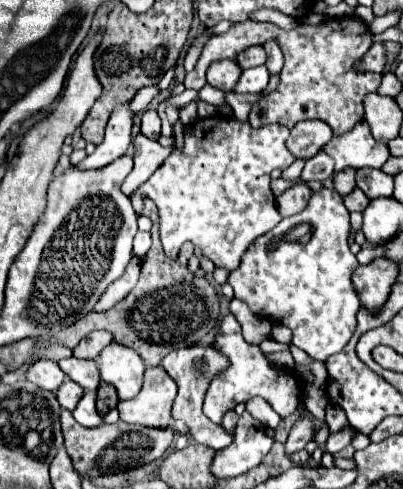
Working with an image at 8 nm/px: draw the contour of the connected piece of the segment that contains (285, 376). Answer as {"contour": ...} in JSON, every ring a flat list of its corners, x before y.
{"contour":[[226,314,224,320,220,322,212,346,220,348,220,352,224,352,224,356,228,356,228,368,212,378,212,384,210,384,210,388,206,392,206,398,204,398,204,414,212,422,220,424,226,410,232,410,238,402,248,402,254,396,260,396,266,402,270,402,270,406,278,414,292,414,298,408,298,404,300,404,300,384,294,378,294,374,288,372,288,370,270,366,268,360,264,358,264,354,260,352,260,348,254,346,254,344,248,344,244,340,242,328,232,314]]}

